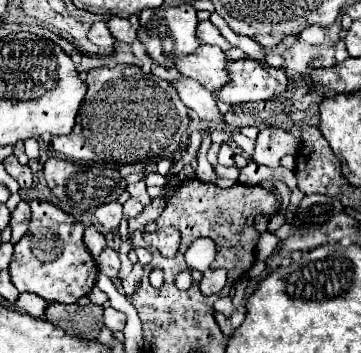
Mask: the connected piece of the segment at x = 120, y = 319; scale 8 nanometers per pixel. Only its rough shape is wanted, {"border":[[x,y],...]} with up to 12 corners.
{"border":[[104,310],[106,326],[114,332],[126,326],[126,314]]}

